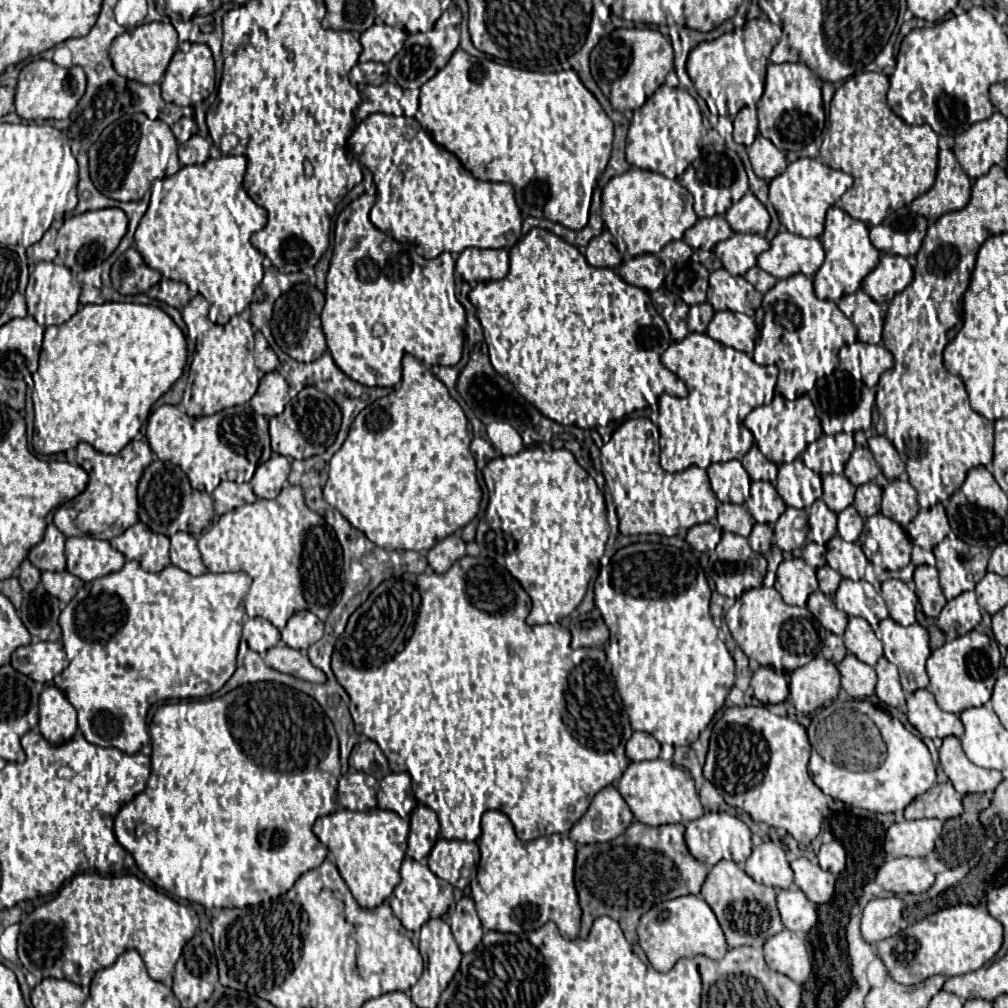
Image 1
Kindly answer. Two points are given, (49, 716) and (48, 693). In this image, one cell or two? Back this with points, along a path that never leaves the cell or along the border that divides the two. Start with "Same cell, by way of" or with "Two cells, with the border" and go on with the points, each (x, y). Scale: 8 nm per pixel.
Same cell, by way of (52, 716), (50, 709)

